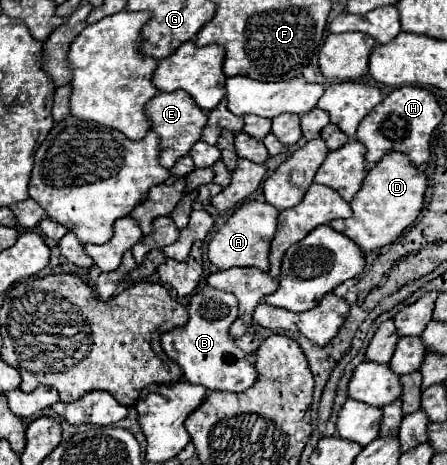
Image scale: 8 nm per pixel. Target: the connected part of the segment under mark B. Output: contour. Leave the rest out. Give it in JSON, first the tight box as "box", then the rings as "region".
{"box":[162,287,256,393],"region":[[[206,287],[204,291],[192,295],[188,305],[188,323],[174,327],[172,331],[162,333],[164,353],[176,361],[182,369],[182,375],[188,383],[206,387],[208,391],[234,391],[242,393],[256,381],[256,369],[252,359],[234,345],[234,339],[228,335],[228,327],[238,315],[238,301],[232,293]]]}

